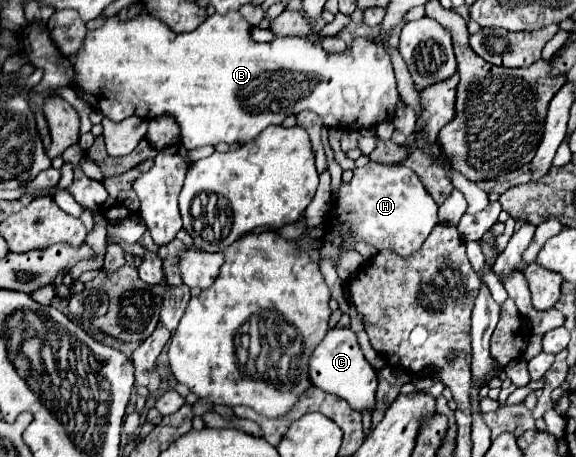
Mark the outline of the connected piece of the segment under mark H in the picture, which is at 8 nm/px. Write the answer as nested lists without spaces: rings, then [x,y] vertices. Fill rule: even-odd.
[[[368,162],[362,168],[354,168],[350,182],[342,182],[332,194],[332,204],[326,220],[326,234],[320,246],[320,258],[338,266],[340,254],[354,250],[354,242],[362,240],[376,250],[394,250],[400,256],[412,256],[418,252],[438,224],[438,204],[424,188],[418,174],[400,162],[380,164]],[[340,226],[348,226],[348,238],[338,234]]]

